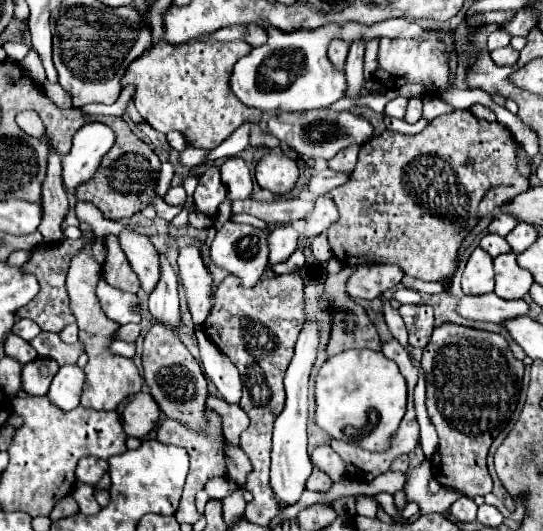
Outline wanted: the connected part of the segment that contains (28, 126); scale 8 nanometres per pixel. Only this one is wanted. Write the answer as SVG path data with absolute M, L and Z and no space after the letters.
M31 116L31 118L17 118L17 124L23 132L27 132L29 136L35 136L35 138L43 138L45 136L45 126L41 122L41 118L37 116Z

